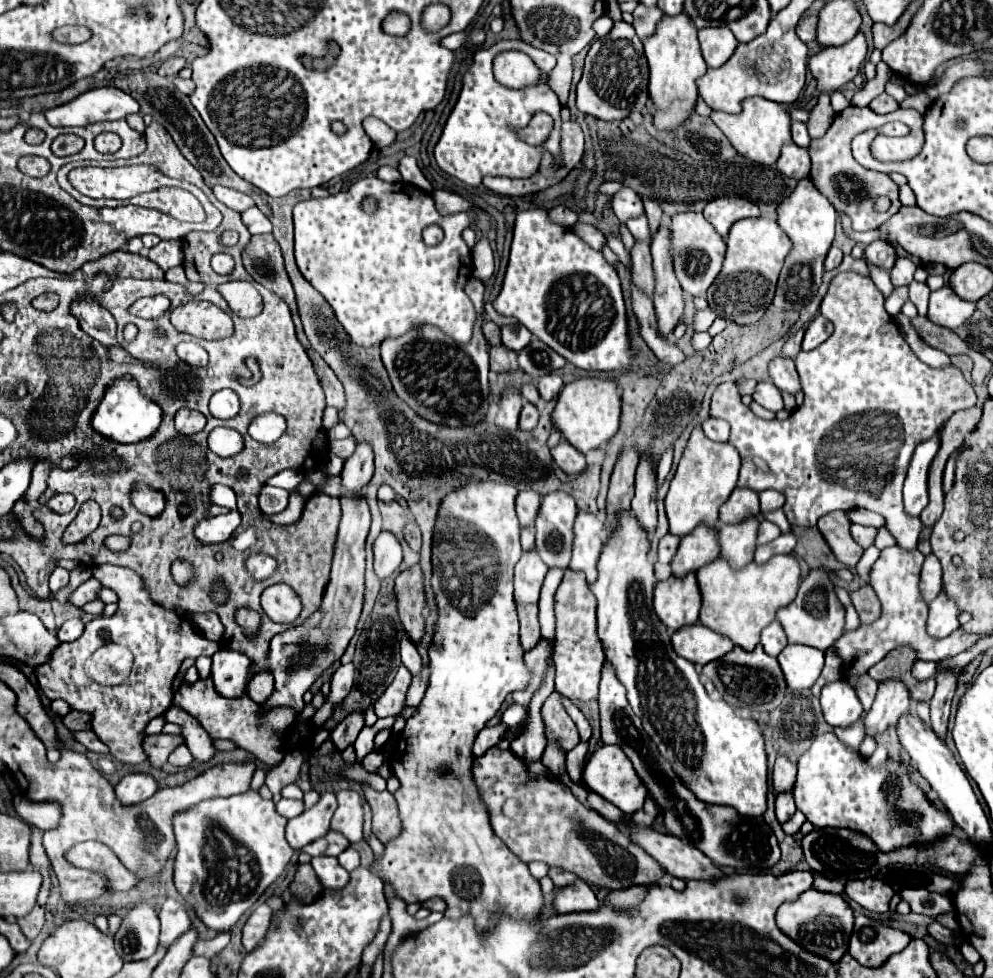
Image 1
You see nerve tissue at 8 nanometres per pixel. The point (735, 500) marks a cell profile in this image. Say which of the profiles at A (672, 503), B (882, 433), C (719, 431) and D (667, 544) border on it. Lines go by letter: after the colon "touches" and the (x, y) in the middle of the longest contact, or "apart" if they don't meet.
A: touches (723, 503)
B: touches (747, 487)
C: apart
D: apart

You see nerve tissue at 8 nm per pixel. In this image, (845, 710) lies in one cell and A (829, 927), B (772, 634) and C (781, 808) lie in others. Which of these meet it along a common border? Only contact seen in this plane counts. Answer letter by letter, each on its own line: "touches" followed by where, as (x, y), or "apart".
A: apart
B: apart
C: apart

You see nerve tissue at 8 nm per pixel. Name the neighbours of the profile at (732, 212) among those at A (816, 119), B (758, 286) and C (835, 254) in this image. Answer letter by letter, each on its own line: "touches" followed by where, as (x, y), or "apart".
A: apart
B: touches (747, 217)
C: apart

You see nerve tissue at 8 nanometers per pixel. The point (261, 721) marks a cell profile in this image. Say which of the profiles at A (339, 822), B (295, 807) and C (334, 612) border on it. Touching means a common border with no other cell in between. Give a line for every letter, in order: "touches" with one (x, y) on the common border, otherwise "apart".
A: apart
B: apart
C: touches (279, 706)

